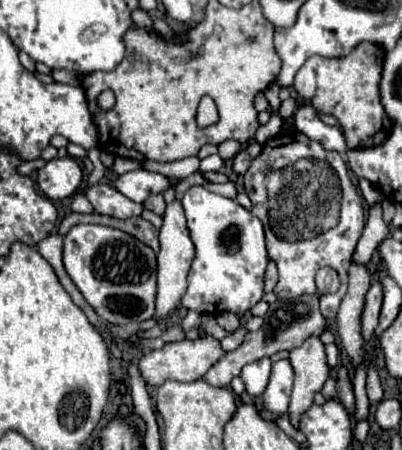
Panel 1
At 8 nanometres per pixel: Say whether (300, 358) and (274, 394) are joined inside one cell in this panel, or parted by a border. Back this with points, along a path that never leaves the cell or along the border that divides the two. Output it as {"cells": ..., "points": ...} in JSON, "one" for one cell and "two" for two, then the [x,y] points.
{"cells":"two","points":[[288,414],[290,396],[294,385],[294,371],[293,366],[289,361],[289,358]]}

